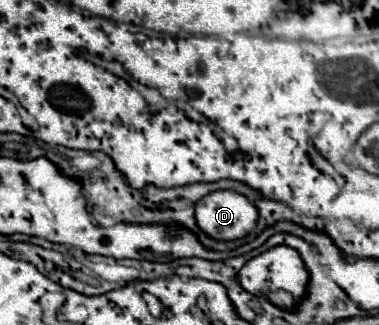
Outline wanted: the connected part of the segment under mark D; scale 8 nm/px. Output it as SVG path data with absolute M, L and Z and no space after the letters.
M220 190L204 196L194 206L198 228L214 240L238 240L252 232L258 214L248 198L242 194Z

